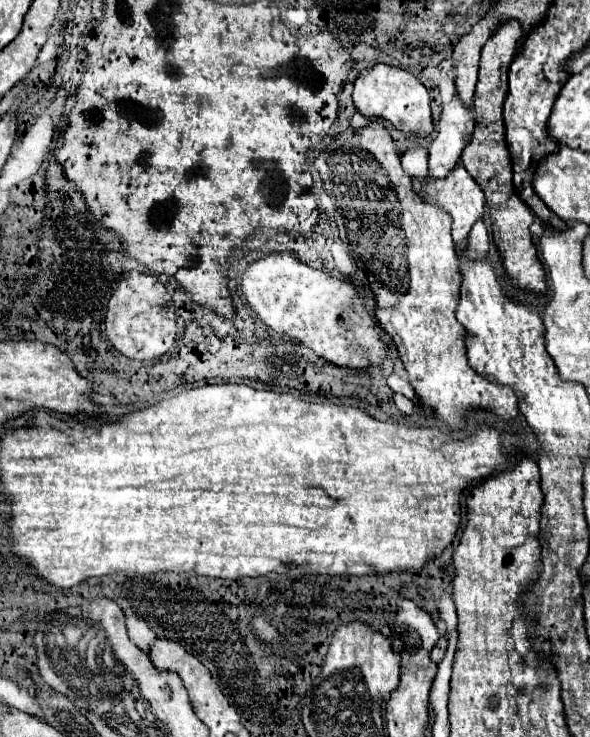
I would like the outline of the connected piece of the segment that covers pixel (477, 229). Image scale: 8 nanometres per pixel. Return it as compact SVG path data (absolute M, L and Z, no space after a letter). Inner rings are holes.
M476 221L470 235L468 235L468 257L470 259L478 259L482 255L488 253L488 233L486 233L486 225L484 221Z

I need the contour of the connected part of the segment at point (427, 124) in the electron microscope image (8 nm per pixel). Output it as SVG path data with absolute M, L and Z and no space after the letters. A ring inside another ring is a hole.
M376 63L366 75L360 75L354 81L352 99L360 113L388 119L394 127L398 127L404 133L414 133L420 137L432 133L432 111L430 111L428 89L420 83L420 79L414 73L406 69L392 67L386 63Z

